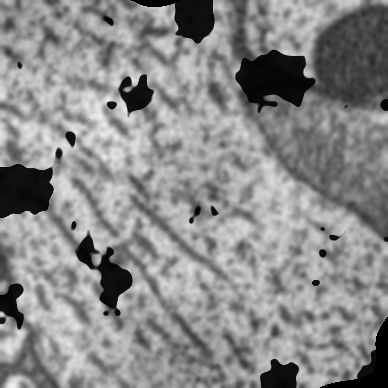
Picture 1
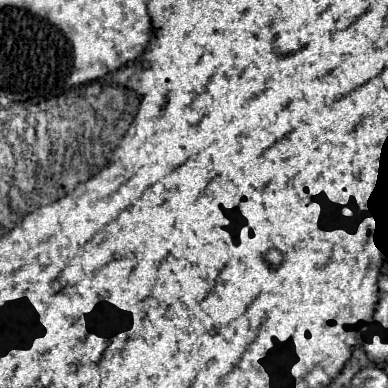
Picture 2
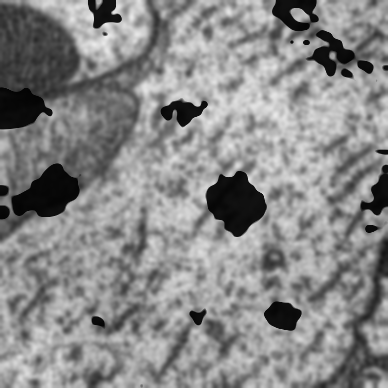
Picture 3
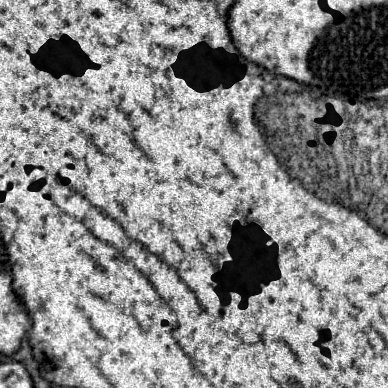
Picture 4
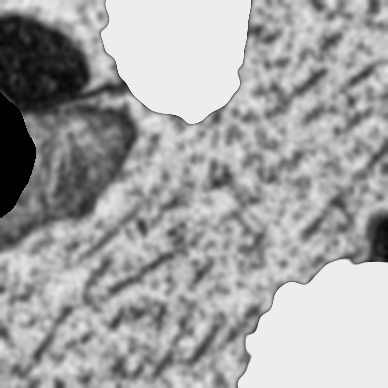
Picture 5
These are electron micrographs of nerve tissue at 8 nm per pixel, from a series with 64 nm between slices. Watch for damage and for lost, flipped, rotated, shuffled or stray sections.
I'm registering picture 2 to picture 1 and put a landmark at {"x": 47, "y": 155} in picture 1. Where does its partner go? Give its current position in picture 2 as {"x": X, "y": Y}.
{"x": 340, "y": 155}

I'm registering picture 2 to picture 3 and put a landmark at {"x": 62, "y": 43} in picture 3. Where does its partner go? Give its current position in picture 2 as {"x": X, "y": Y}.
{"x": 62, "y": 43}

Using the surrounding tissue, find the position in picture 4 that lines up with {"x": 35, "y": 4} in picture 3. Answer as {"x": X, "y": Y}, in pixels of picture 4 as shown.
{"x": 352, "y": 4}

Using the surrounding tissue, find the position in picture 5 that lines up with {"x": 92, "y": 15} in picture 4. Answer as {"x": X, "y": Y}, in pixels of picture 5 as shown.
{"x": 291, "y": 3}

